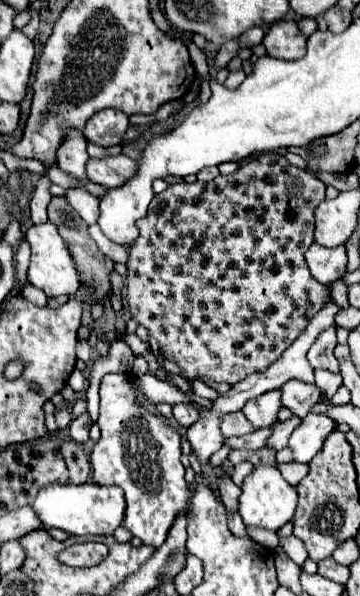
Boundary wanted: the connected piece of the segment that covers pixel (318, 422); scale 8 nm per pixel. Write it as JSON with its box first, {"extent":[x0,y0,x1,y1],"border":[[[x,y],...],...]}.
{"extent":[287,413,335,463],"border":[[[309,413],[287,441],[287,447],[293,451],[293,461],[309,463],[315,457],[315,453],[323,447],[323,441],[333,431],[333,427],[335,421],[327,415]]]}

